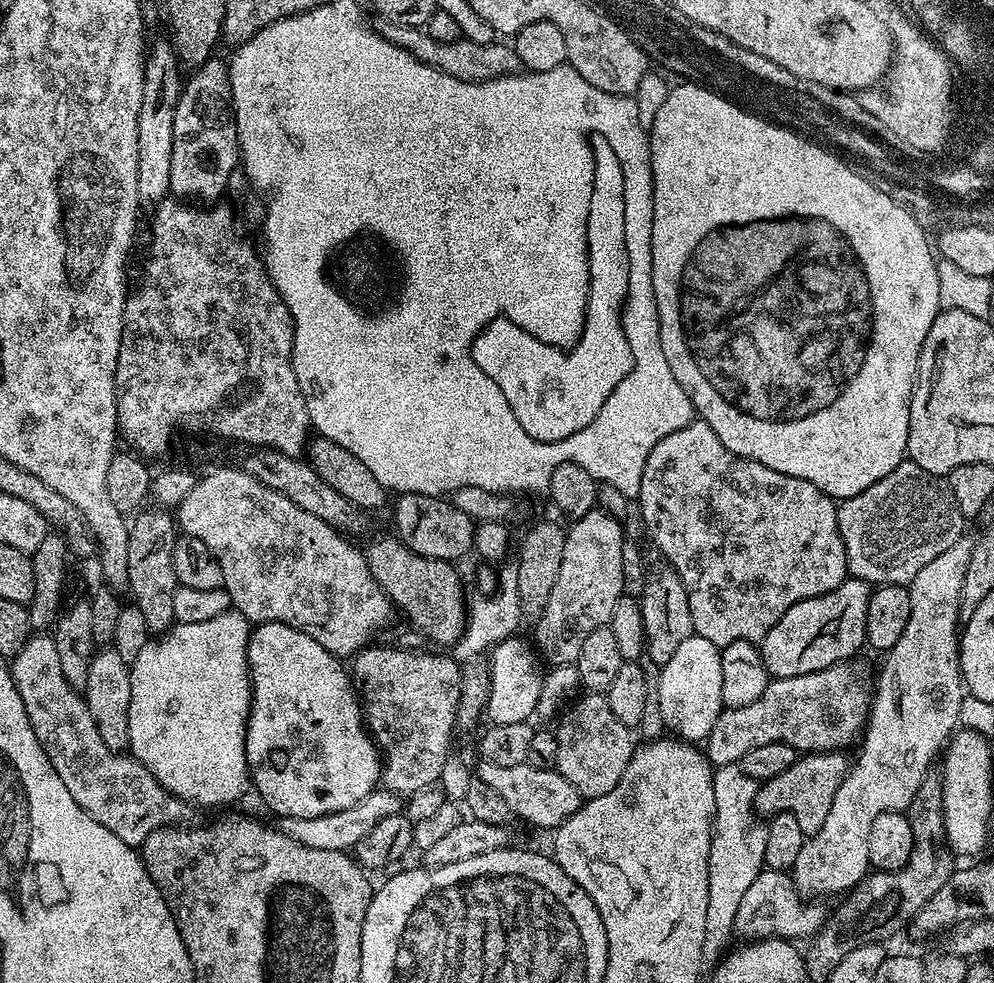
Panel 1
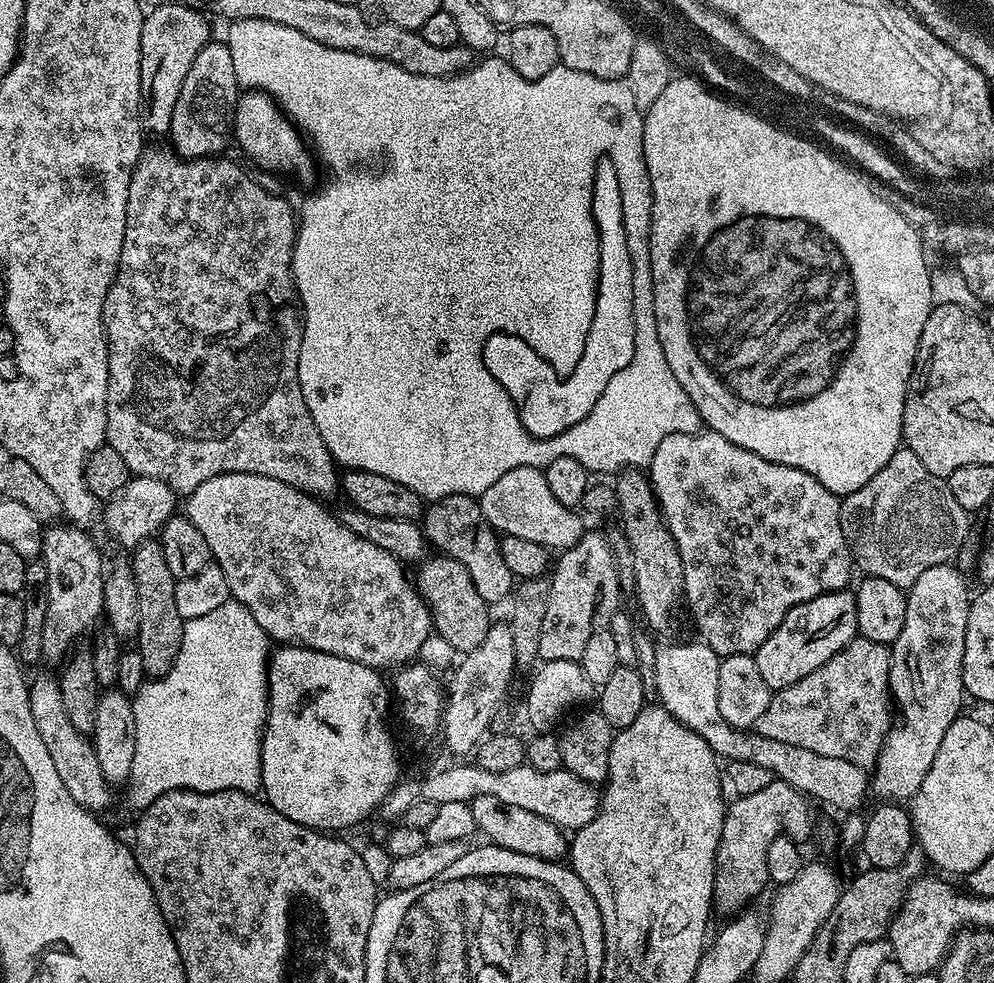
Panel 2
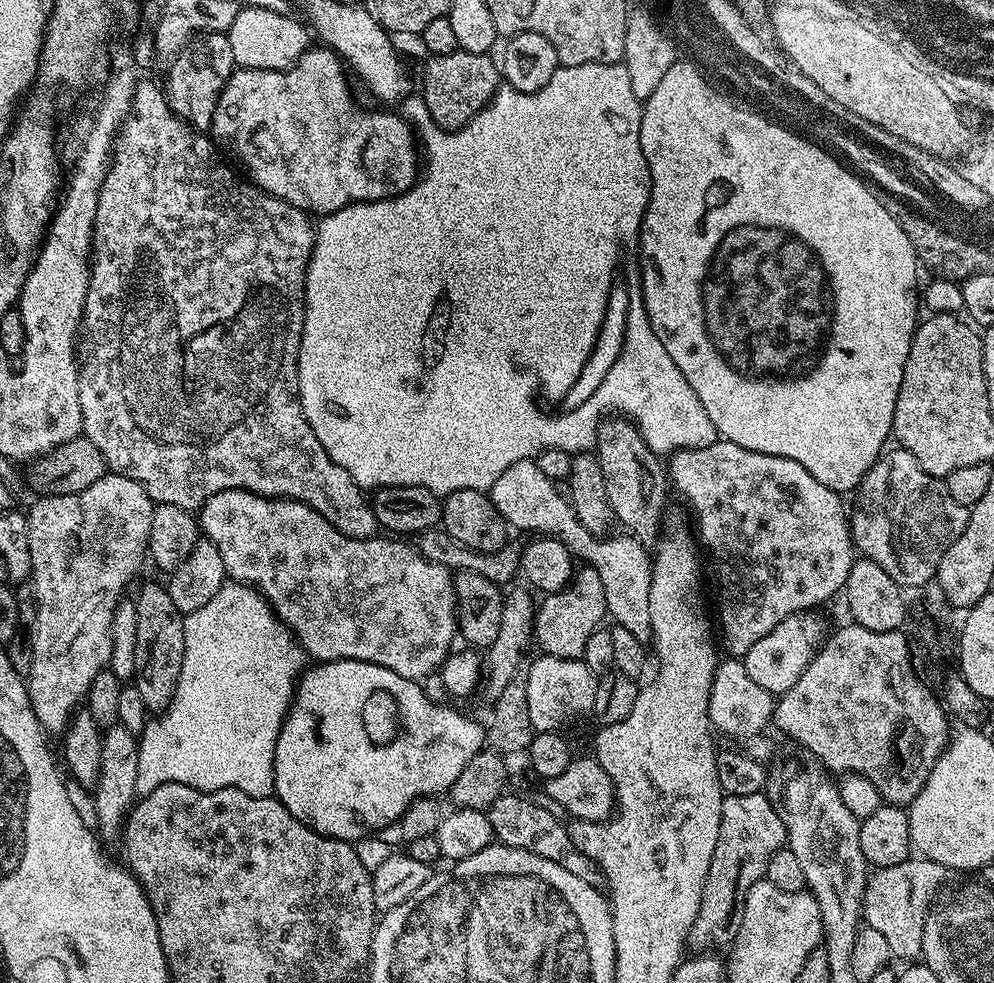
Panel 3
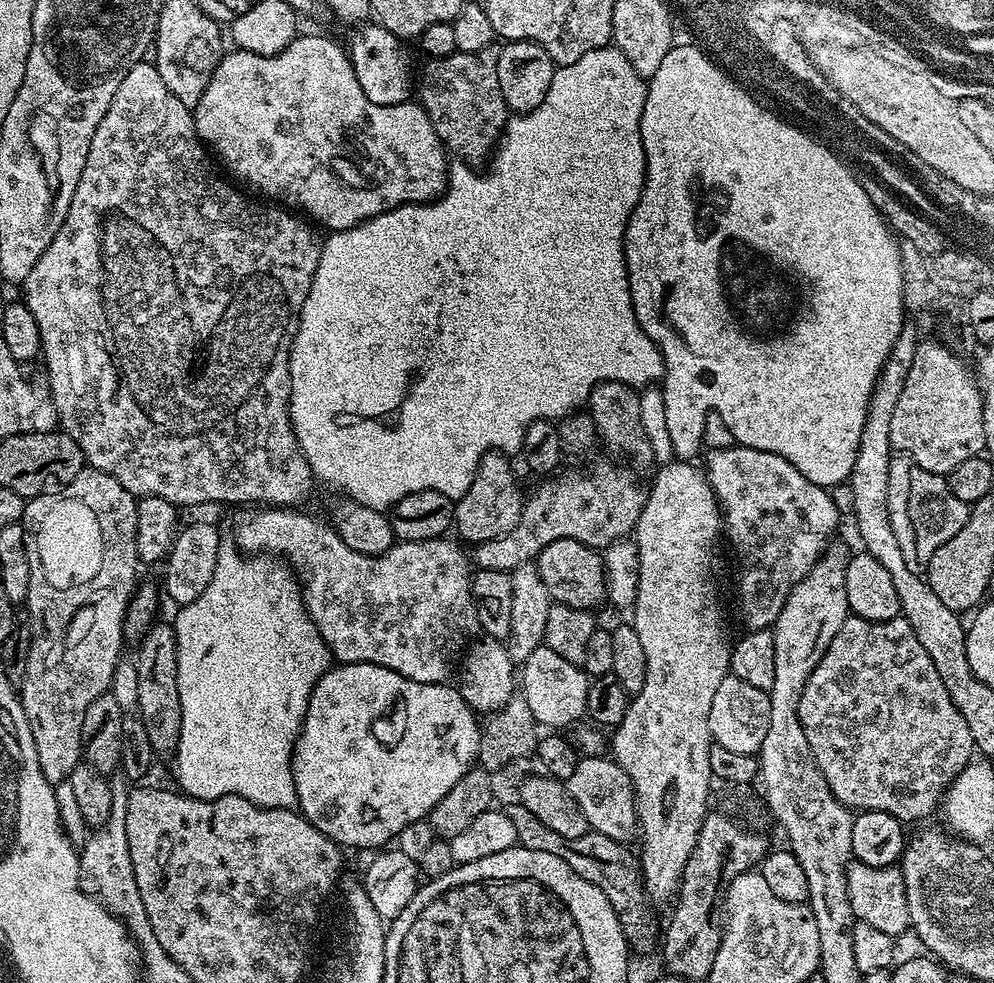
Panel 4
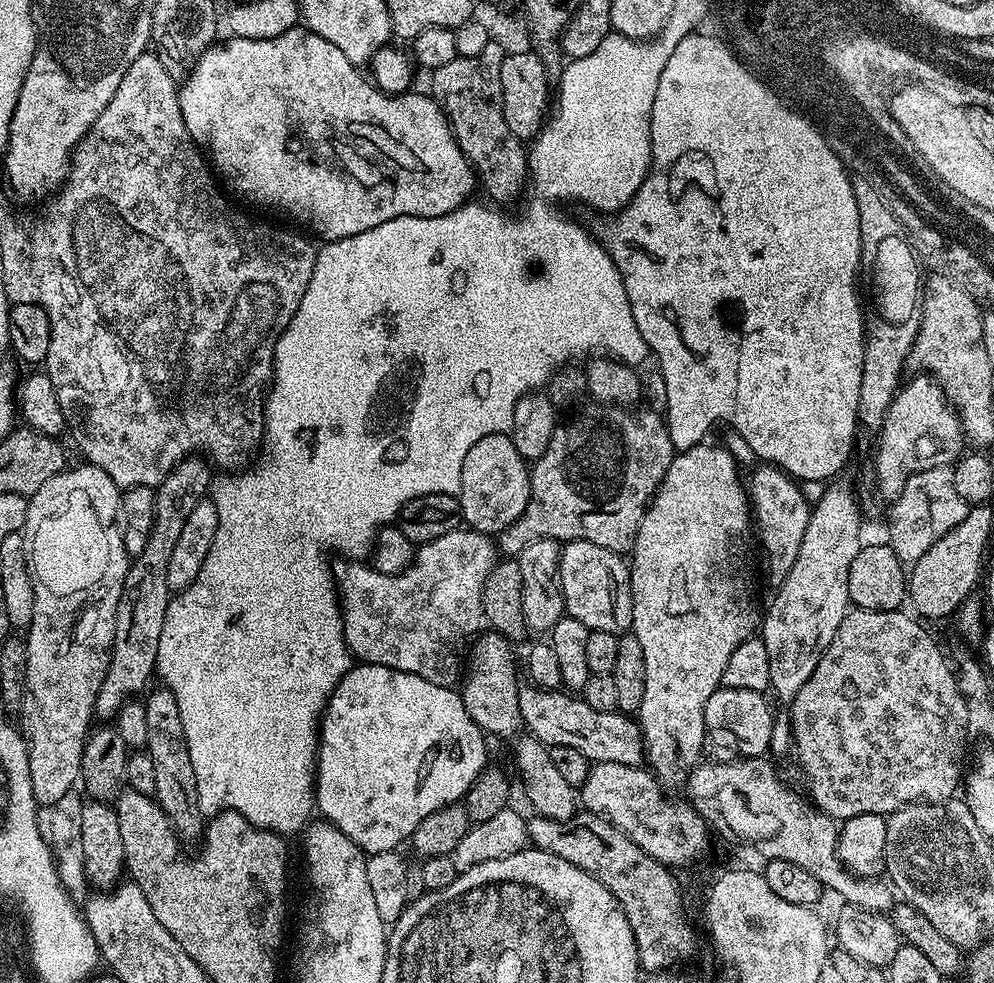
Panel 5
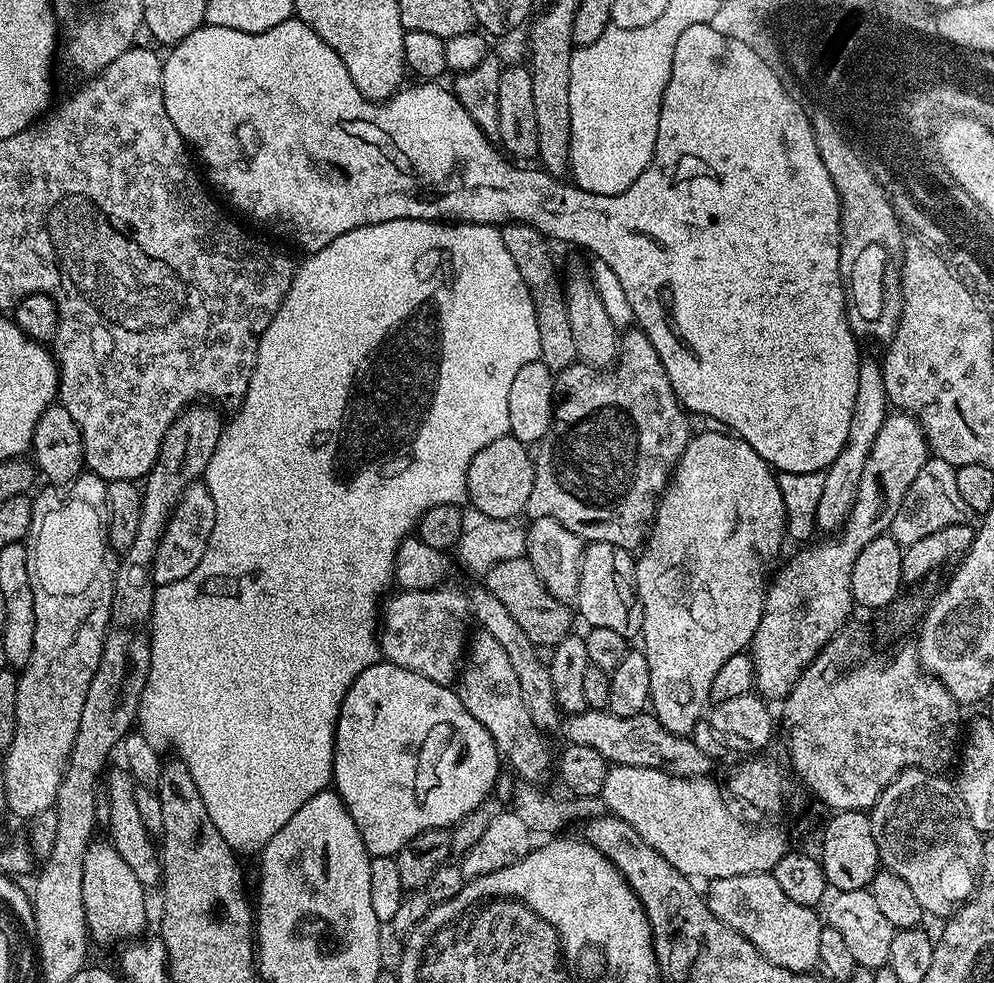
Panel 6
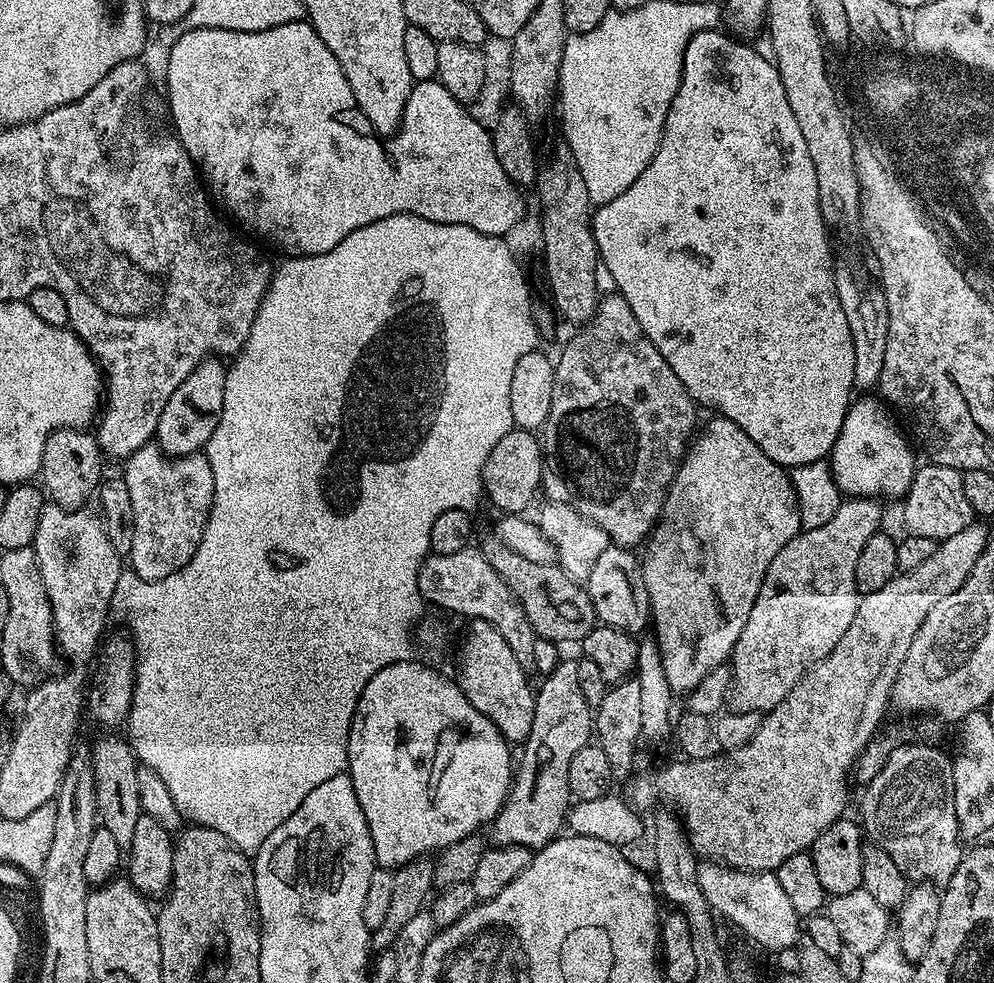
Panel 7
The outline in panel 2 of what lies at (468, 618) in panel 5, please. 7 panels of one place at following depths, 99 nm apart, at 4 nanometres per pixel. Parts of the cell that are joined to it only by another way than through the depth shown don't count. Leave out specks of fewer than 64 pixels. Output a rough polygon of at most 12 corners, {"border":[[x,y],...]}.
{"border":[[223,472],[188,520],[273,641],[415,661],[405,565],[278,478]]}

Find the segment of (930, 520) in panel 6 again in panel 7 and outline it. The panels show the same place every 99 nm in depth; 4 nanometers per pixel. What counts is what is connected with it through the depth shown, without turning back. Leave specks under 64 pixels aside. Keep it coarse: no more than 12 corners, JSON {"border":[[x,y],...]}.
{"border":[[924,462],[902,497],[904,532],[937,542],[974,513],[959,468]]}

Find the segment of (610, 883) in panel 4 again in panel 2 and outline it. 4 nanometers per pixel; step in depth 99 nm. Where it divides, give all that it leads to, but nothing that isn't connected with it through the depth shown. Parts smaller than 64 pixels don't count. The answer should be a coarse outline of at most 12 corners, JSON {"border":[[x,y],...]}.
{"border":[[490,794],[470,803],[489,845],[553,862],[565,829]]}

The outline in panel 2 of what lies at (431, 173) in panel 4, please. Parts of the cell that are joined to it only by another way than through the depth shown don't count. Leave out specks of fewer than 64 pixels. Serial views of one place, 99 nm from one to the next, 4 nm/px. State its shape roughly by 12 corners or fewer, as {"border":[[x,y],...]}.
{"border":[[265,92],[236,102],[231,131],[268,172],[316,172],[300,129]]}

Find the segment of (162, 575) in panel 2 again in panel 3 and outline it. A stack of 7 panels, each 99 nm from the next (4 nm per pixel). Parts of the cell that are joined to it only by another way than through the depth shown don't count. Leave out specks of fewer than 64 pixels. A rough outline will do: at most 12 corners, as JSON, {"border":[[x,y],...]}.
{"border":[[163,583],[134,596],[134,683],[167,712],[186,650],[185,613]]}

